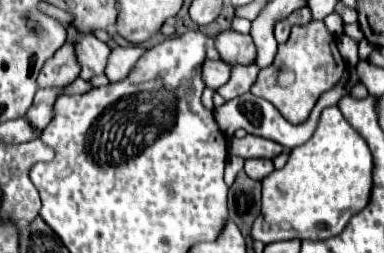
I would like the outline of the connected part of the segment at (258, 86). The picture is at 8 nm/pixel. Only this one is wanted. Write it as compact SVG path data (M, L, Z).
M313 20L309 24L291 28L289 40L279 44L275 60L259 72L255 84L251 86L251 92L259 98L269 100L291 124L301 124L303 120L307 120L307 114L315 106L317 98L339 82L345 68L347 64L337 50L335 38L327 32L323 22Z

